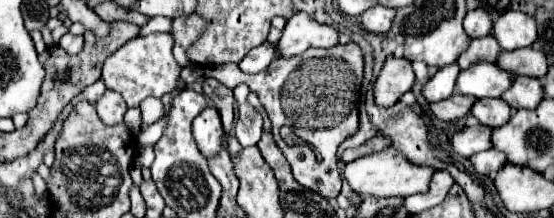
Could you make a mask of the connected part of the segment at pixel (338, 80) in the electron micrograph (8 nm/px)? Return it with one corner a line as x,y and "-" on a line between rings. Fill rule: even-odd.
338,44
334,48
308,48
300,56
280,58
268,66
268,70
258,74
244,74
238,64
204,68
204,76
212,76
228,88
236,88
238,84
248,84
252,92
256,92
268,112
272,122
274,142
286,156
294,178
306,186
308,190
318,192
324,198
336,198
342,188
342,178
338,172
338,146
356,134
360,118
358,118
358,86
362,86
364,78
364,56
358,44
-
282,126
290,126
294,134
304,140
312,150
298,146
288,146
282,142
278,130
-
318,154
322,162
316,160

